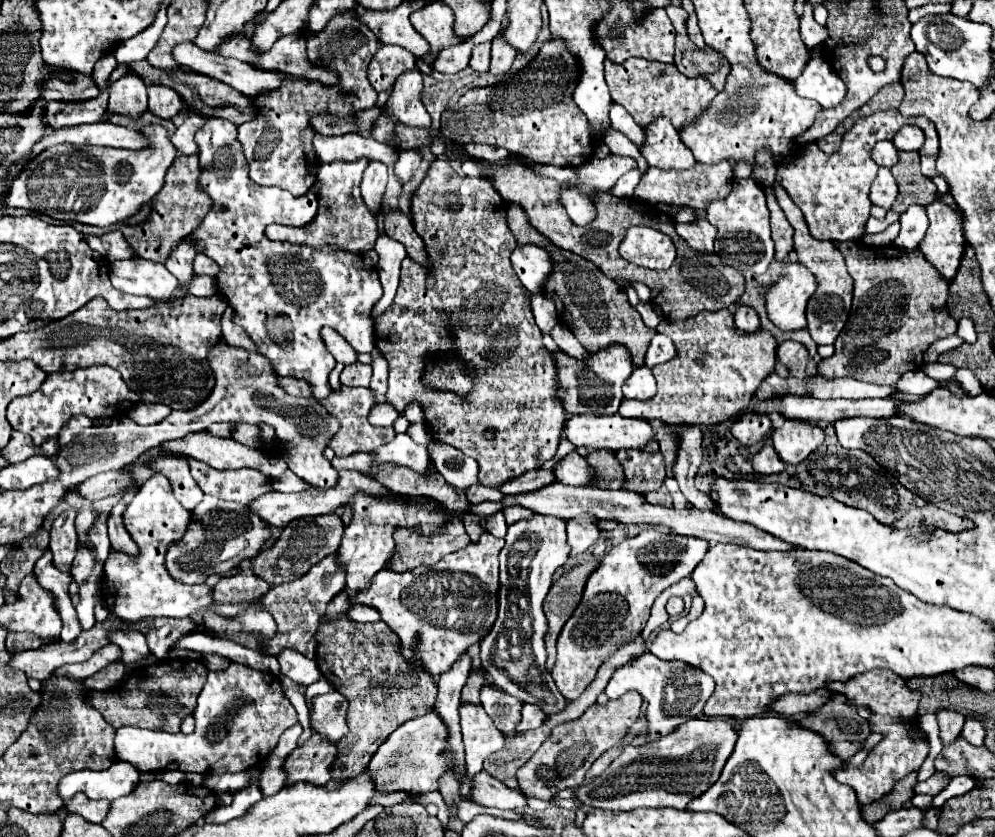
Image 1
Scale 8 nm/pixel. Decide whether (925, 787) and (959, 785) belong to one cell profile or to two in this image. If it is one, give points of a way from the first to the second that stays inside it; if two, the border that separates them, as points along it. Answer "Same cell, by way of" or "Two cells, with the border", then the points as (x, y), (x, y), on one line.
Two cells, with the border (934, 797), (938, 795), (940, 792), (942, 792), (948, 786), (951, 777)

